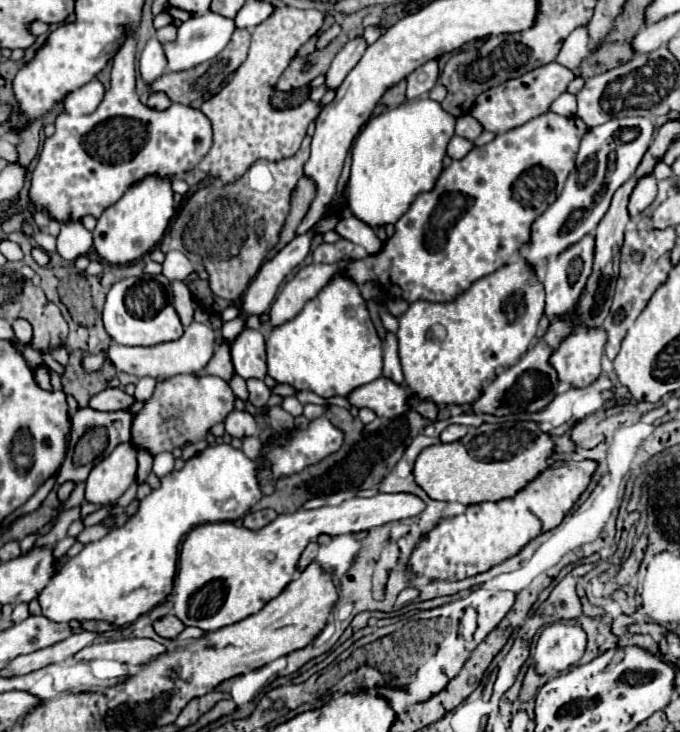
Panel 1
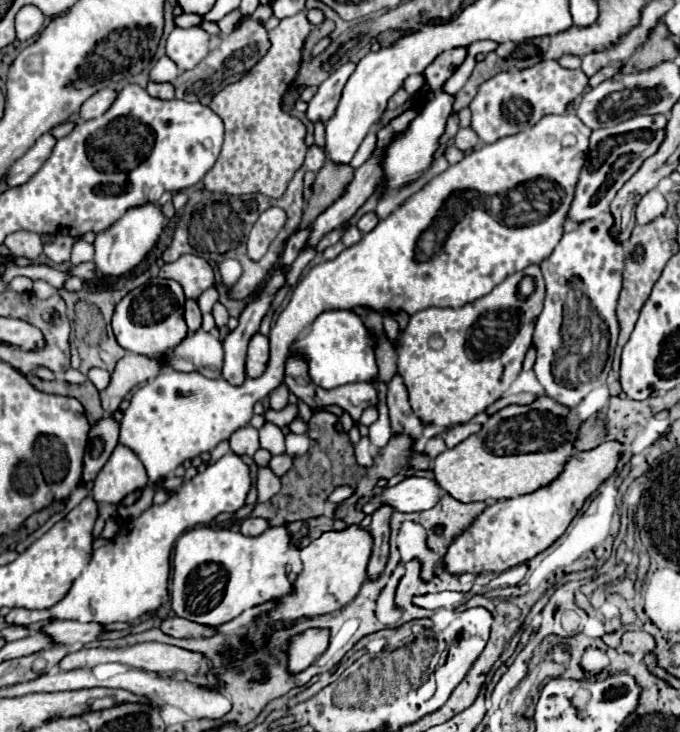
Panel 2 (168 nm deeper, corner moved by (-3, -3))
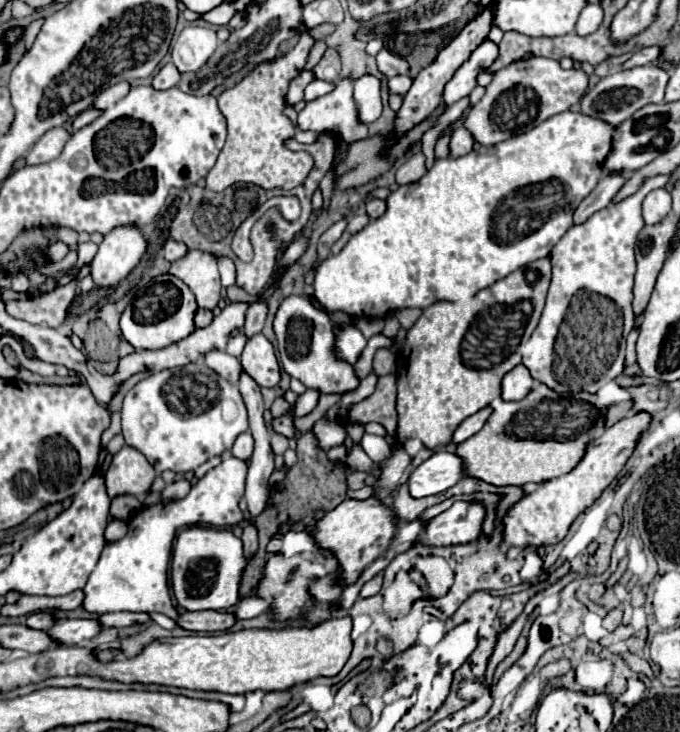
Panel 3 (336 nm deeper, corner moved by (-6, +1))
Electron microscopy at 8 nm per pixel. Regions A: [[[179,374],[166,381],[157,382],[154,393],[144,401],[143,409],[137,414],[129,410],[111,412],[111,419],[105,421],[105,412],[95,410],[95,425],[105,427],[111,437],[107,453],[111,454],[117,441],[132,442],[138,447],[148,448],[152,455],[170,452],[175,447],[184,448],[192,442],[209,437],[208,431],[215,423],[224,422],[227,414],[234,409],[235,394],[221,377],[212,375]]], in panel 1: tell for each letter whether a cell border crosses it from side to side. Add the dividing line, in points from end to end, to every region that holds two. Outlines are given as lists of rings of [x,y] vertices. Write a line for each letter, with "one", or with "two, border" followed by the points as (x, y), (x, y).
A: two, border (136, 414), (131, 426), (132, 441)

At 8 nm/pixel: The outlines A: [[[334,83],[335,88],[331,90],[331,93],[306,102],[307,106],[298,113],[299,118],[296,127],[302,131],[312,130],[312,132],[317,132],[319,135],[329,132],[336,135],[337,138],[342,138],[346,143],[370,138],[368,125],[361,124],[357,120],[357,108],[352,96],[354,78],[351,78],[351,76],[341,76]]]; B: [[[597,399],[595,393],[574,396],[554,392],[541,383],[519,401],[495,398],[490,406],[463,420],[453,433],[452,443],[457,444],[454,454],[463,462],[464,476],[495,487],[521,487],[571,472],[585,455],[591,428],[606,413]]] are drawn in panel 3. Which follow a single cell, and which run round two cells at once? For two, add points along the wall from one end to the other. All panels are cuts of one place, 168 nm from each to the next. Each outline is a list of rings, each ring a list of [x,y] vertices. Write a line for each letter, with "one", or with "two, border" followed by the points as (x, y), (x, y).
A: one
B: two, border (490, 405), (491, 413), (484, 424), (473, 435), (457, 444)

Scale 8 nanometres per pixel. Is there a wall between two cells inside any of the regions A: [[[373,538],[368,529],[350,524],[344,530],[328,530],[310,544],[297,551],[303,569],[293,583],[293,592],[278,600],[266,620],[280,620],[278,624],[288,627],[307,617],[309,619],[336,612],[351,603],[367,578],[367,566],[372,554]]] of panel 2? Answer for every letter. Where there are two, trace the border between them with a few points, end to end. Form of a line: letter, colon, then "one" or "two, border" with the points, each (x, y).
A: one

